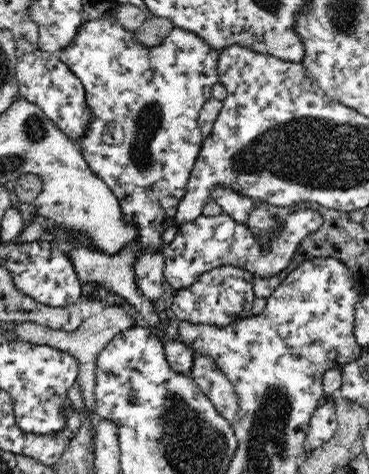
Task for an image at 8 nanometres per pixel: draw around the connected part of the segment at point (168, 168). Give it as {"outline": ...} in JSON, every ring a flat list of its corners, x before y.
{"outline":[[115,17,86,22,78,28,74,39,69,48,57,54,82,81,86,91,86,103,90,105,93,113,91,128,86,130,82,140,78,140,77,147,94,174,116,195,124,213,124,221,138,227,138,240,128,244,117,254,104,255,91,248,85,236,69,236,74,243,69,258,78,273,80,283,96,283,112,294,117,292,136,308,141,324,147,329,157,331,162,327,163,318,156,312,155,303,137,289,133,264,144,251,158,249,159,252,160,247,164,248,162,233,170,225,178,225,175,219,177,206,186,194,186,186,204,139,198,123,199,115,204,103,213,97,212,87,219,82,217,61,220,52,208,47,194,32,183,28,172,29,159,46,146,47,138,41,135,32,122,28]]}

